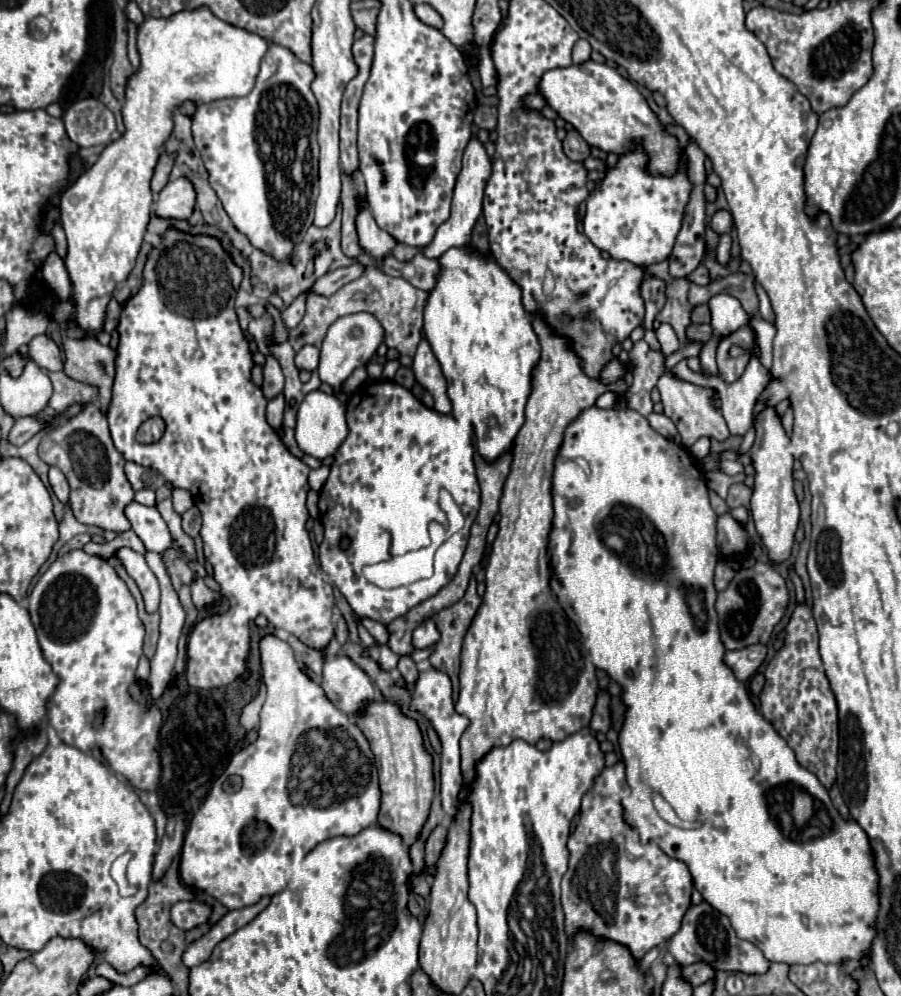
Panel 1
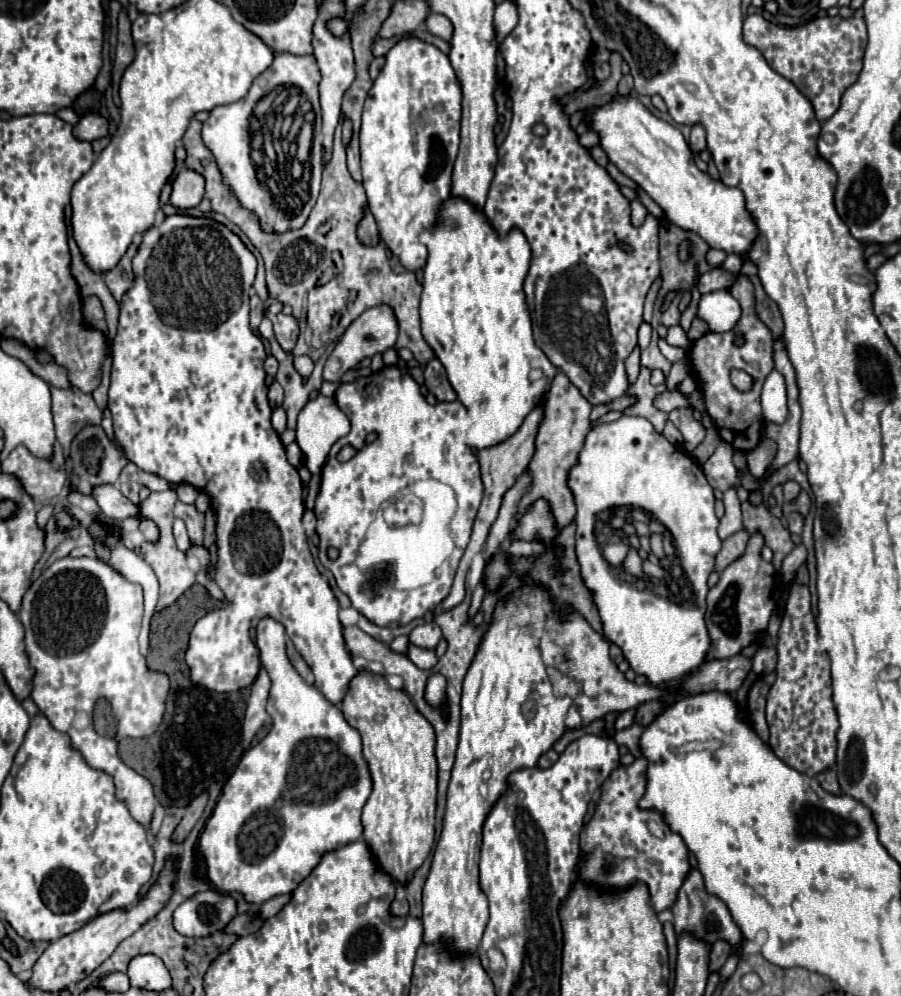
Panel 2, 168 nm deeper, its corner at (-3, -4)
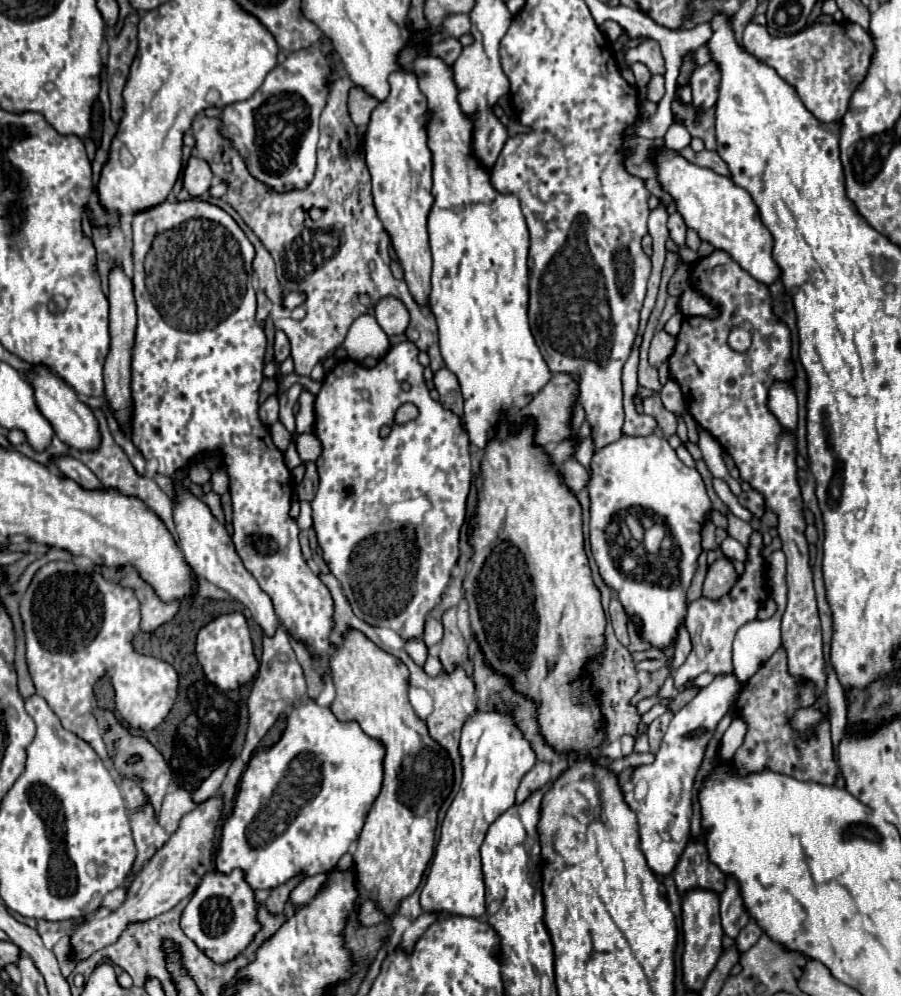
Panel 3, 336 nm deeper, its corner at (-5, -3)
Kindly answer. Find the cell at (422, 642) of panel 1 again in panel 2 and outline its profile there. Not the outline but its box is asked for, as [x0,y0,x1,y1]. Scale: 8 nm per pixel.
[409,621,443,649]

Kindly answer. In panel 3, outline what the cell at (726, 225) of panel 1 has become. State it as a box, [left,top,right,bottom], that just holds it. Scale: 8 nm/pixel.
[657,148,781,284]

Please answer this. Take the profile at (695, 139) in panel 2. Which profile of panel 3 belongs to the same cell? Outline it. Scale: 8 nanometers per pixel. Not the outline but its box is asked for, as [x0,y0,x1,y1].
[691,62,721,110]

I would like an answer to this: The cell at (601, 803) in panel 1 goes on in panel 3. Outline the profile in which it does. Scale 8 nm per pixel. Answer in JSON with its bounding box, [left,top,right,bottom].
[625,674,743,876]

